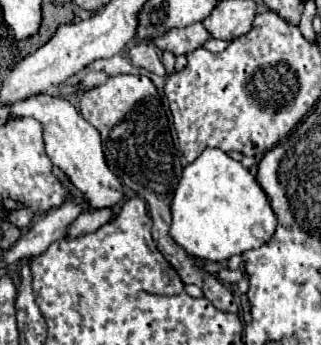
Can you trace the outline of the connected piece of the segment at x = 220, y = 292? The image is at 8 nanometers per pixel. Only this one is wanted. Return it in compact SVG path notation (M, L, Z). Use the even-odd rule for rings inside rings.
M112 76L102 86L96 86L88 92L82 92L80 98L80 114L86 122L90 122L102 136L104 156L108 168L120 178L124 186L140 194L150 210L154 220L152 238L164 258L174 266L184 284L196 284L202 288L204 296L222 312L238 312L238 306L230 294L230 290L216 278L200 270L196 260L188 256L168 234L170 228L170 200L176 190L176 182L182 172L182 164L178 158L178 150L170 136L168 116L162 106L162 100L146 76Z

